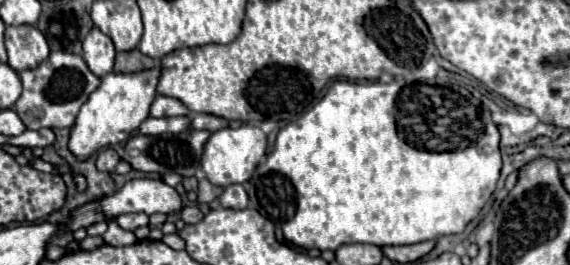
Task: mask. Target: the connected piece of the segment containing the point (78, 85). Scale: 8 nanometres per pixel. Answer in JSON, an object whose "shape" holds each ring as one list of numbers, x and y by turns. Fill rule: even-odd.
{"shape":[[52,52,48,62,42,62,36,70,20,72,20,80,24,86,22,96,16,102,16,114,24,122,28,130,40,128,70,128,76,120,78,110,90,98,90,94,100,86,100,78,92,74,86,64,76,62,78,56,68,52],[58,56,58,60,54,60],[64,56,64,60,62,60],[74,58,74,60,72,60]]}

